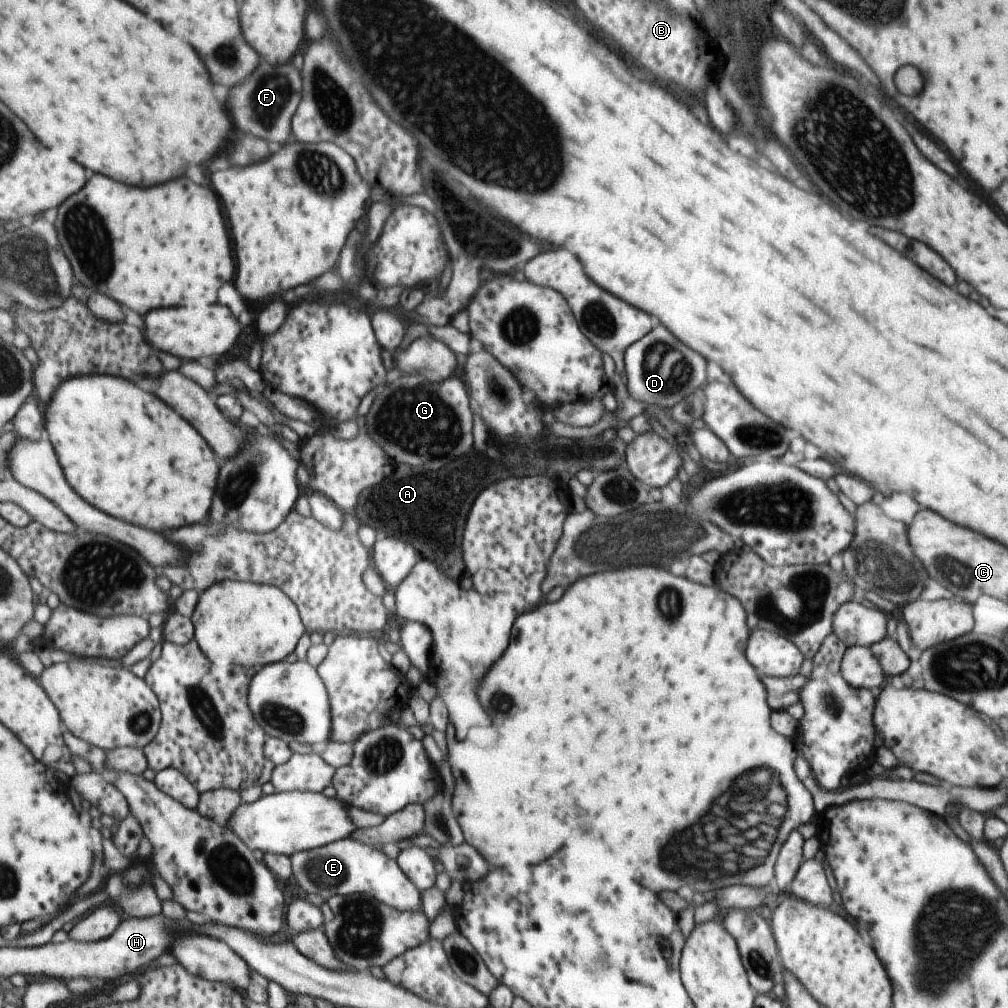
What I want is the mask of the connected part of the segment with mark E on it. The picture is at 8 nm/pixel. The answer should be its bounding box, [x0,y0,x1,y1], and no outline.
[291,837,421,910]

